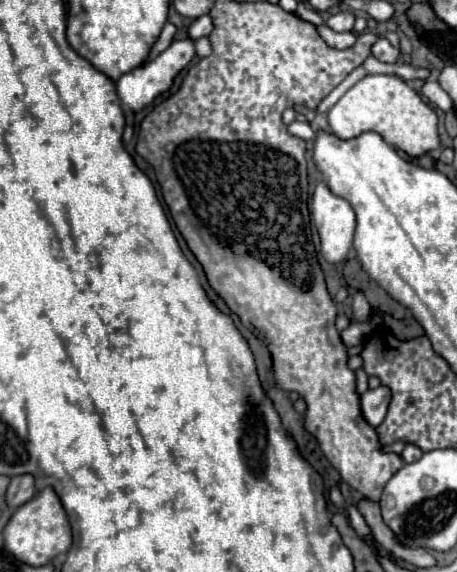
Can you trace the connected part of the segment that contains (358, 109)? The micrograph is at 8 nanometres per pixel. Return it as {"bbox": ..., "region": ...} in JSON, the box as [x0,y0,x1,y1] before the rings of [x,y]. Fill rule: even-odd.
{"bbox":[327,75,439,157],"region":[[[367,75],[357,81],[327,113],[331,131],[341,139],[357,137],[365,131],[379,133],[389,145],[411,157],[421,157],[439,147],[437,115],[423,103],[419,93],[397,75]]]}

